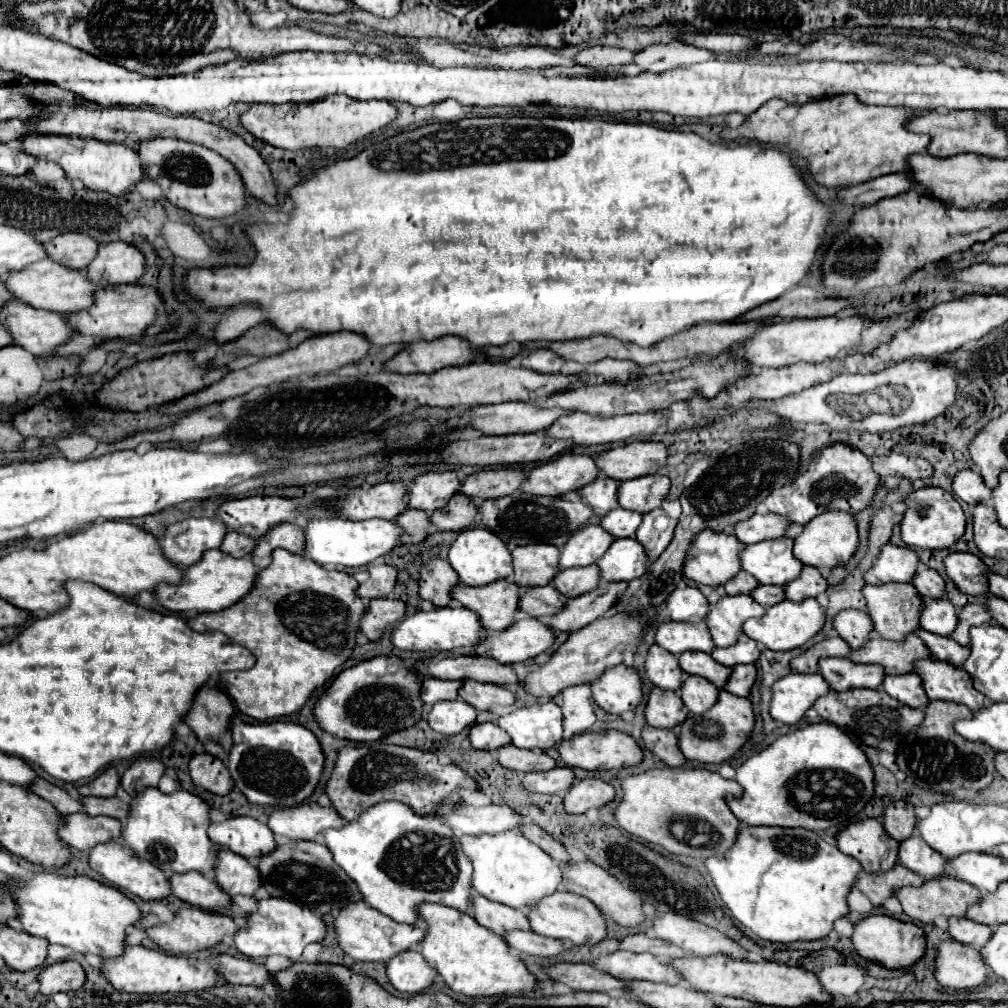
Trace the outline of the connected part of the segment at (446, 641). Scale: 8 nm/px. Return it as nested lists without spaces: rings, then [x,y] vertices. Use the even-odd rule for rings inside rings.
[[[448,605],[434,611],[416,611],[414,615],[404,617],[394,625],[390,641],[402,651],[452,651],[456,647],[474,647],[480,637],[482,627],[476,613],[462,605]]]

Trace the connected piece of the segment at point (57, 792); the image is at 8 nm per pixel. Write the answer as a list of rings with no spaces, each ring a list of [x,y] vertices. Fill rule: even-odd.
[[[34,779],[34,783],[30,785],[30,791],[36,793],[38,797],[50,801],[60,815],[70,815],[70,813],[76,813],[76,811],[82,809],[80,801],[76,801],[74,797],[70,797],[70,795],[68,795],[66,791],[62,791],[60,787],[48,783],[46,779]]]

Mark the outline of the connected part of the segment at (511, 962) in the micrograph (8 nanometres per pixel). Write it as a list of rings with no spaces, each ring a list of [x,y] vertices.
[[[422,903],[418,905],[418,917],[426,923],[426,937],[420,941],[420,955],[432,965],[444,983],[454,991],[468,997],[490,995],[516,995],[534,989],[534,977],[526,971],[520,957],[512,955],[506,941],[478,925],[468,913],[458,909]]]

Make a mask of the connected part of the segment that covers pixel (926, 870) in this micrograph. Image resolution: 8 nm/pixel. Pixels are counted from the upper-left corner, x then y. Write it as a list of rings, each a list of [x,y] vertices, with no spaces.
[[[912,835],[898,847],[898,863],[918,873],[922,879],[934,879],[944,875],[944,857],[930,849],[924,839]]]

